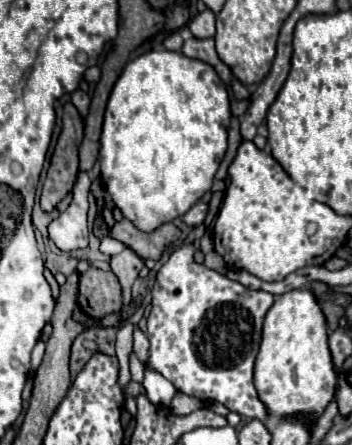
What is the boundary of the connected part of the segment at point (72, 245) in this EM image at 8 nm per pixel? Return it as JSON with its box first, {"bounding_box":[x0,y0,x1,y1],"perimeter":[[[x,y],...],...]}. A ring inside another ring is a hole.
{"bounding_box":[49,172,91,251],"perimeter":[[[80,172],[72,189],[71,204],[65,212],[50,223],[49,235],[62,251],[84,249],[89,244],[87,211],[91,183],[89,175],[86,172]]]}

